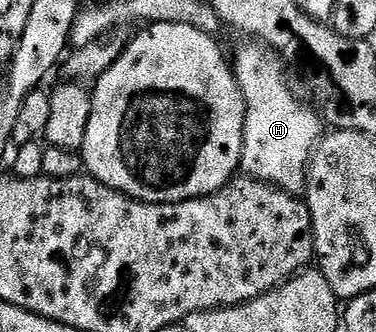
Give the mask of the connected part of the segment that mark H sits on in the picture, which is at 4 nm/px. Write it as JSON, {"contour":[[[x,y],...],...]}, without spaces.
{"contour":[[[256,42],[245,44],[248,44],[245,48],[237,50],[236,60],[234,56],[236,81],[246,106],[240,168],[255,180],[264,180],[284,192],[303,193],[306,188],[306,165],[322,136],[322,117],[315,107],[307,108],[292,93],[280,69],[281,61],[267,47]]]}

